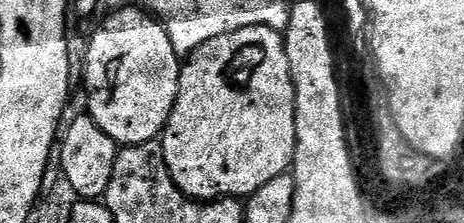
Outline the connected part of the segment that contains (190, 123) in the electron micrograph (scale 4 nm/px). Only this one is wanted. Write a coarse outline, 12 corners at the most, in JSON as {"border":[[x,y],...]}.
{"border":[[242,27],[180,66],[162,134],[187,197],[289,172],[281,30]]}

